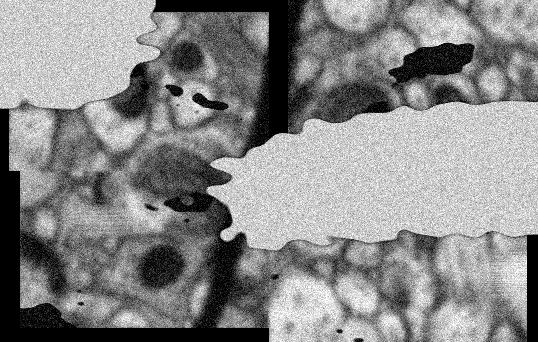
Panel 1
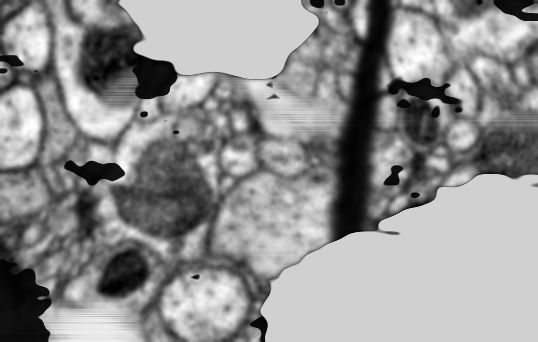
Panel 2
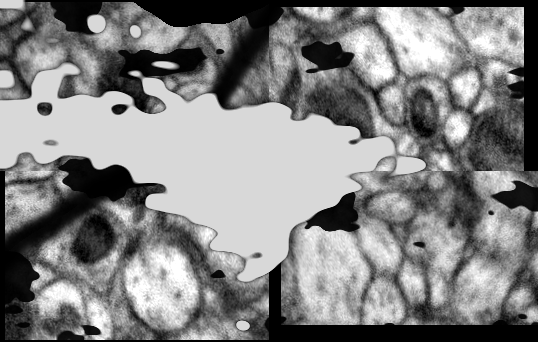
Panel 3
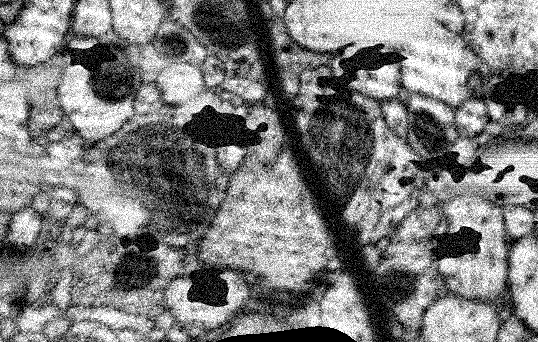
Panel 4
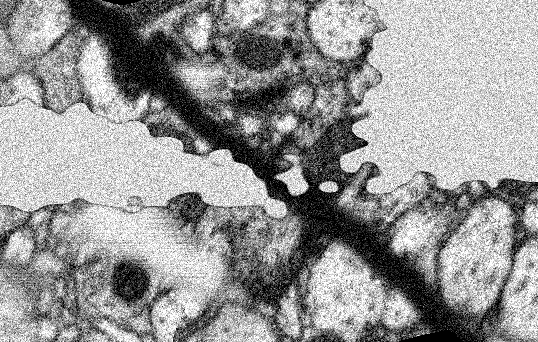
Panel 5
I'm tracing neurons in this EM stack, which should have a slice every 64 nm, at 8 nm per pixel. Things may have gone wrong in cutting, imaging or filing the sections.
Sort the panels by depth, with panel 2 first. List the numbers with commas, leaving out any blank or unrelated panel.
2, 3, 1, 4, 5

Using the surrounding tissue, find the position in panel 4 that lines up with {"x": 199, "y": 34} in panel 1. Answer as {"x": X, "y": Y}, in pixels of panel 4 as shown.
{"x": 184, "y": 23}

